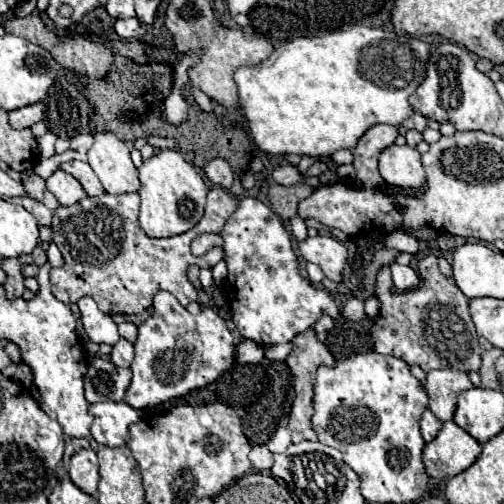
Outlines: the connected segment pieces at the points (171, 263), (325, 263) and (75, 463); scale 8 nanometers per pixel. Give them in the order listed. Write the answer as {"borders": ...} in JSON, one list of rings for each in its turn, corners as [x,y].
{"borders":[[[[214,185],[208,191],[206,213],[200,223],[190,231],[168,239],[148,237],[138,223],[138,209],[138,193],[104,193],[100,197],[86,197],[74,207],[58,207],[54,211],[52,241],[64,255],[64,267],[50,271],[52,295],[58,301],[70,305],[88,295],[98,303],[98,309],[108,315],[142,313],[152,305],[152,297],[158,291],[172,293],[184,307],[196,301],[196,289],[188,281],[186,269],[190,265],[214,267],[222,259],[222,247],[214,247],[204,257],[194,257],[190,251],[190,243],[200,233],[222,231],[226,219],[238,209],[234,197],[222,187]]],[[[306,237],[304,241],[300,241],[300,255],[310,261],[316,263],[324,275],[332,281],[340,281],[340,273],[344,269],[346,263],[346,247],[336,241],[334,237]]],[[[80,449],[70,459],[70,479],[88,495],[96,495],[98,487],[98,459],[92,449]]]]}

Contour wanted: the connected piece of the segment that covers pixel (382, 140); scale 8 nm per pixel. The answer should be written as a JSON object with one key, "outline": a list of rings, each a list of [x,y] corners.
{"outline":[[[374,125],[370,127],[354,147],[354,169],[356,169],[356,183],[366,189],[382,189],[384,179],[378,173],[378,155],[382,149],[394,143],[398,129],[394,125]]]}

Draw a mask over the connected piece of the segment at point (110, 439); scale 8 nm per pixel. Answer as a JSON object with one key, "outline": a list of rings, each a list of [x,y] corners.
{"outline":[[[104,401],[90,405],[90,413],[94,415],[92,423],[92,437],[98,445],[106,447],[120,447],[128,439],[128,425],[140,421],[140,415],[136,409],[132,409],[128,403],[120,401]]]}

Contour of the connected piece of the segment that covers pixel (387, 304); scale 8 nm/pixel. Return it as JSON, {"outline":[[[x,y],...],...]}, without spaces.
{"outline":[[[428,255],[418,265],[420,285],[398,291],[392,283],[390,267],[382,267],[376,277],[374,295],[380,301],[380,313],[372,323],[374,351],[382,355],[400,357],[408,365],[418,365],[426,373],[430,369],[456,369],[476,371],[480,369],[478,333],[468,313],[468,297],[456,287],[452,279],[446,279],[438,269],[438,257]]]}

